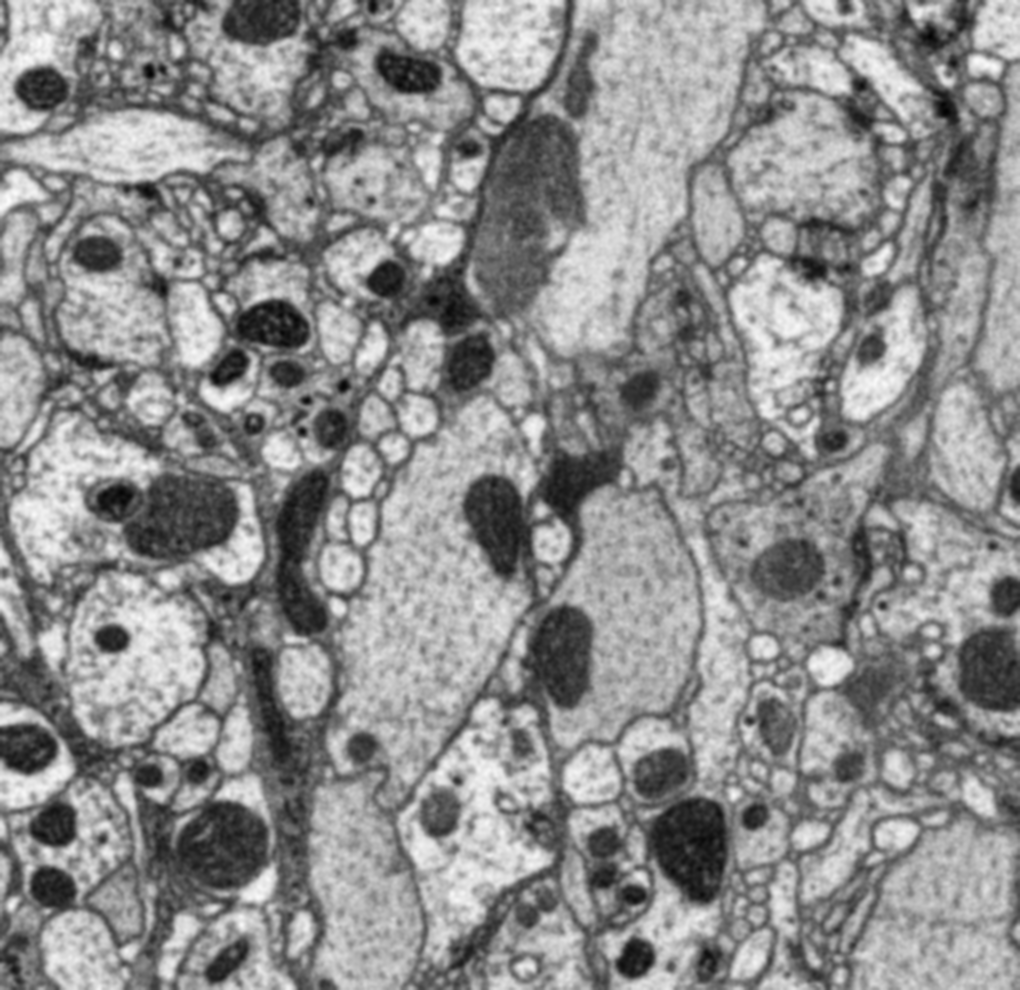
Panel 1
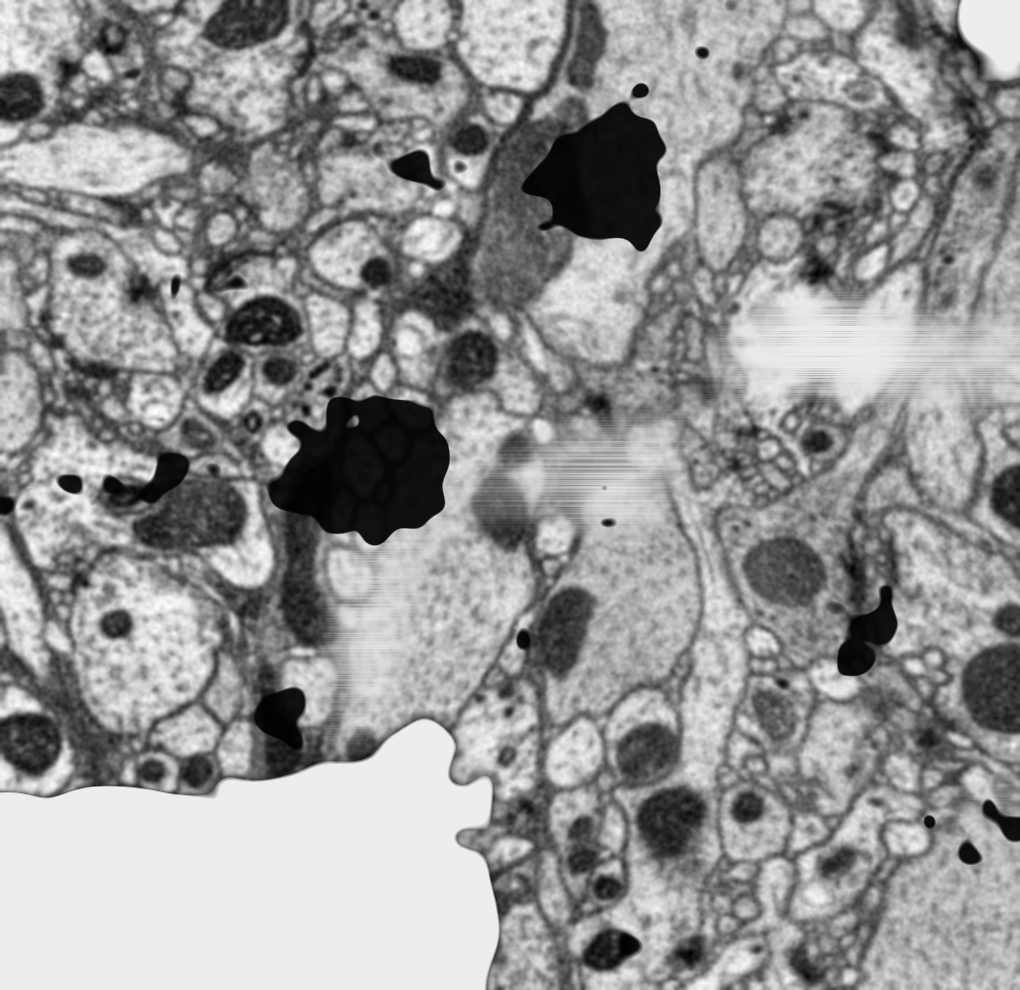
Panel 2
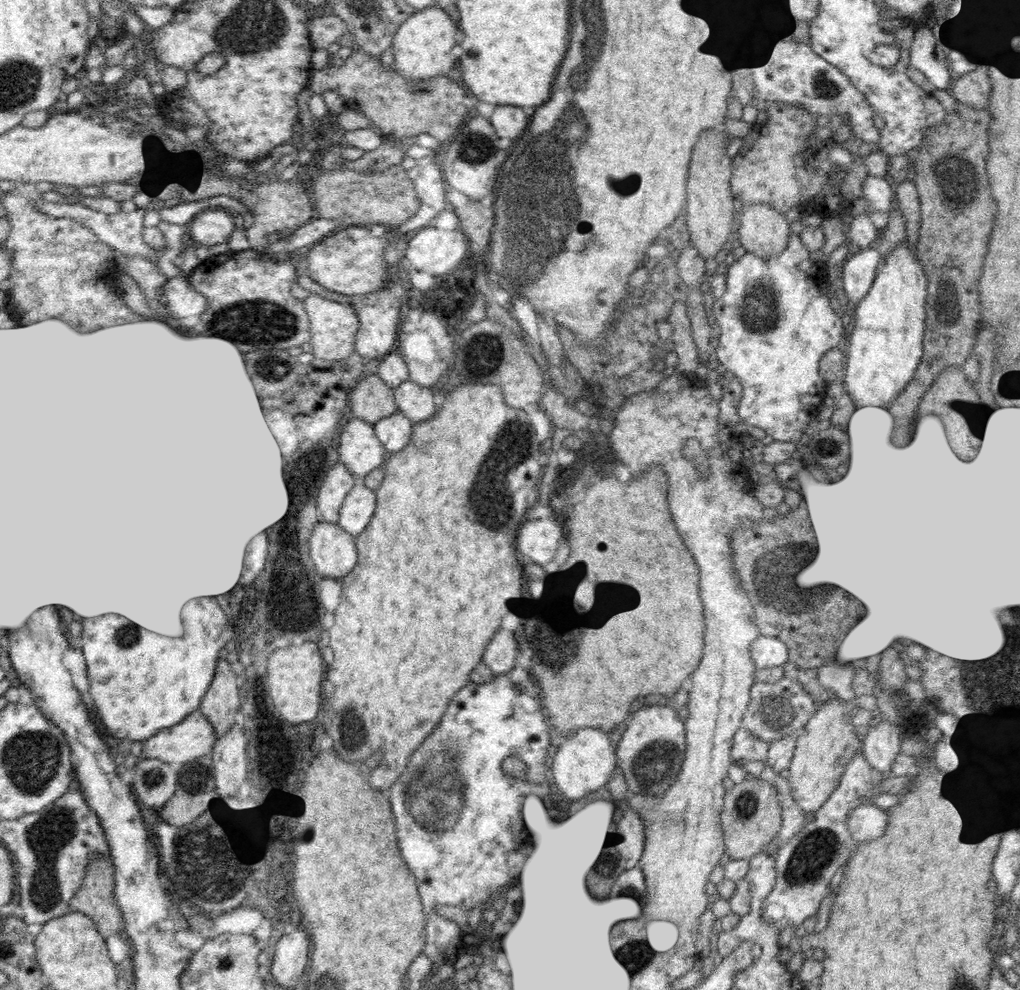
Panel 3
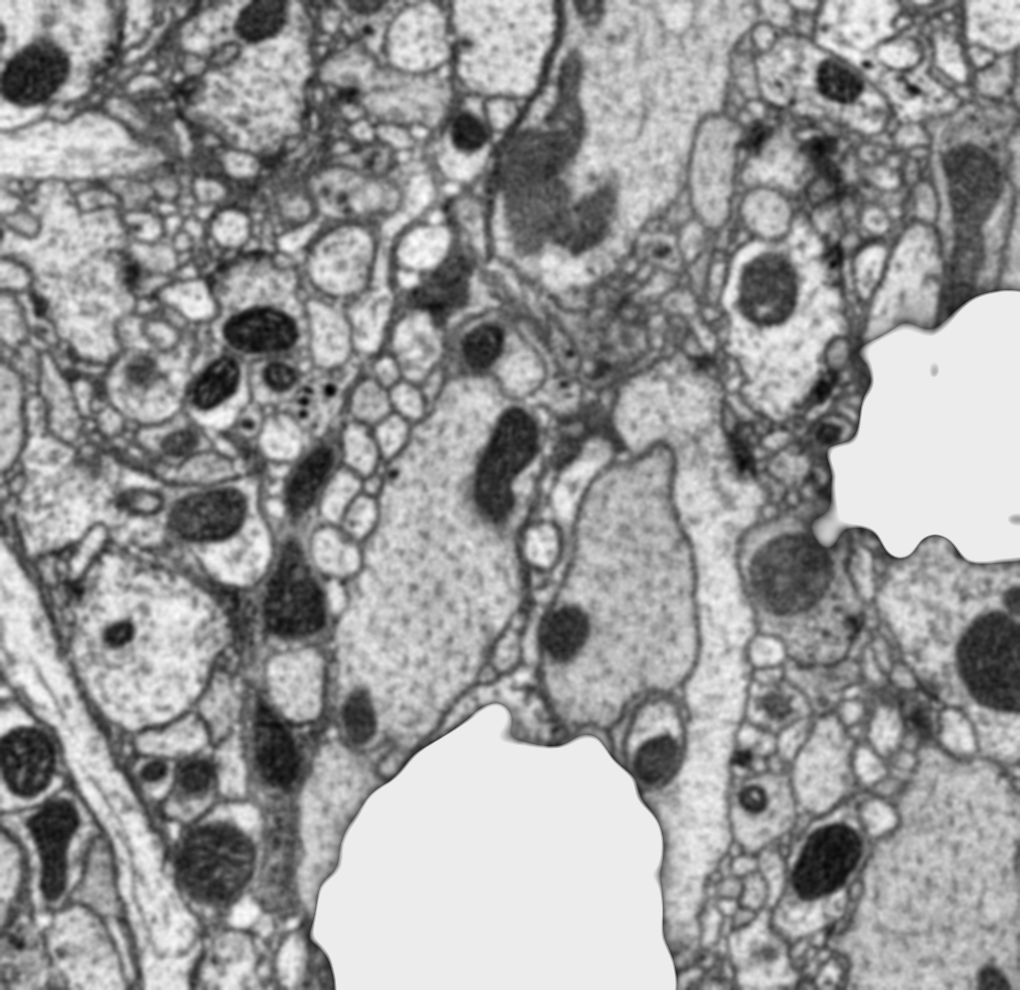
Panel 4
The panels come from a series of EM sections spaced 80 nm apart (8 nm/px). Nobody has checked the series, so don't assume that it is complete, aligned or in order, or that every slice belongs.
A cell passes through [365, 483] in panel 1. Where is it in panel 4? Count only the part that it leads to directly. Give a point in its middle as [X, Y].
[360, 451]

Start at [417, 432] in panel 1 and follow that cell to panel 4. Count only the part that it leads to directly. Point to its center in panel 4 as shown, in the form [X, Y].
[406, 398]

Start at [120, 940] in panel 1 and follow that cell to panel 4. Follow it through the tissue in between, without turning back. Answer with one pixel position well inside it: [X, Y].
[98, 891]

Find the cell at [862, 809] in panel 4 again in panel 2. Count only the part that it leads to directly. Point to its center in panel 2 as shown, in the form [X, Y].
[907, 839]

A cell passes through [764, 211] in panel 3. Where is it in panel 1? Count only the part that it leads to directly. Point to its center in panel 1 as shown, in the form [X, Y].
[780, 236]

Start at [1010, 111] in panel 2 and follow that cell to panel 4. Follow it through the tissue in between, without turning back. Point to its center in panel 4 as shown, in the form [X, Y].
[995, 81]

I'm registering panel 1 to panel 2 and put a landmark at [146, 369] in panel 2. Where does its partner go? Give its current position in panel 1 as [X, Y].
[144, 363]

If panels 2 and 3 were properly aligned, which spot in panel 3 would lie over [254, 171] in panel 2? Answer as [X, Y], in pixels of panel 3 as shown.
[254, 176]

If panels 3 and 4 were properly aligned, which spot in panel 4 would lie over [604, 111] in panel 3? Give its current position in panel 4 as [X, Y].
[600, 104]

